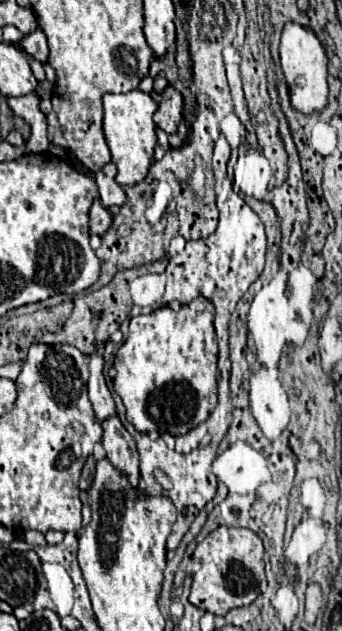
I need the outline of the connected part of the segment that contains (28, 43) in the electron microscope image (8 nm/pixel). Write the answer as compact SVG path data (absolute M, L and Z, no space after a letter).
M39 28L35 30L35 34L25 36L25 38L21 40L21 46L23 46L23 50L25 50L29 56L33 56L35 60L39 60L41 64L47 64L47 54L49 54L49 50L47 50L47 40L45 40L45 34L43 34Z

